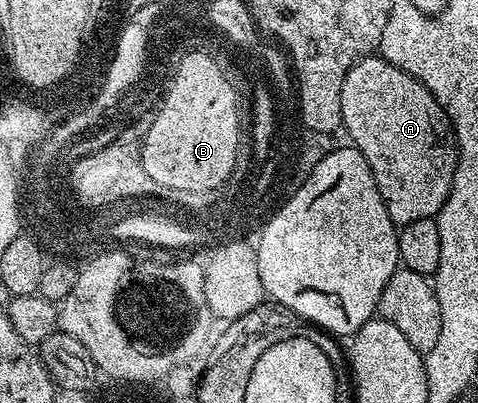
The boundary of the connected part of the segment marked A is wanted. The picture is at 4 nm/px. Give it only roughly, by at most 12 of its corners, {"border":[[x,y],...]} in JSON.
{"border":[[365,55],[341,96],[395,226],[437,218],[456,142],[412,75]]}

